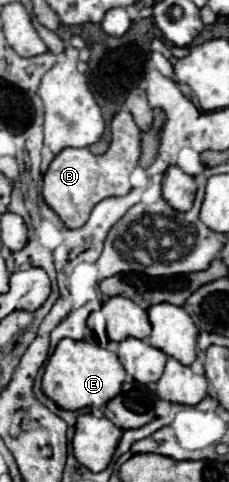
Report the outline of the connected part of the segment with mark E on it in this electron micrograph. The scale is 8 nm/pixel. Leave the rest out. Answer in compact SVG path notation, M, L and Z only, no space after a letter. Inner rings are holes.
M63 338L57 344L53 356L47 360L43 372L43 392L63 410L105 406L111 398L115 398L121 392L123 378L125 378L125 368L111 350L101 348L95 342L85 342L85 340L77 342L71 338Z

